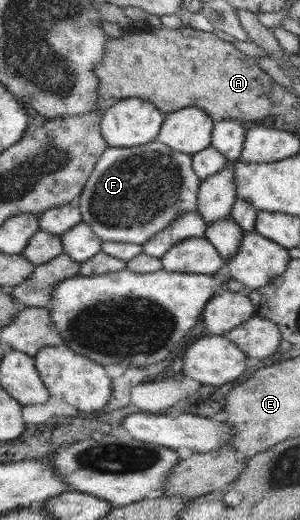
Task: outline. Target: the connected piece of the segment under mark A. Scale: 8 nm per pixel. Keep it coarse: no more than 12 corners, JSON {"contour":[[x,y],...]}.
{"contour":[[211,32],[108,37],[98,95],[262,122],[274,79]]}

